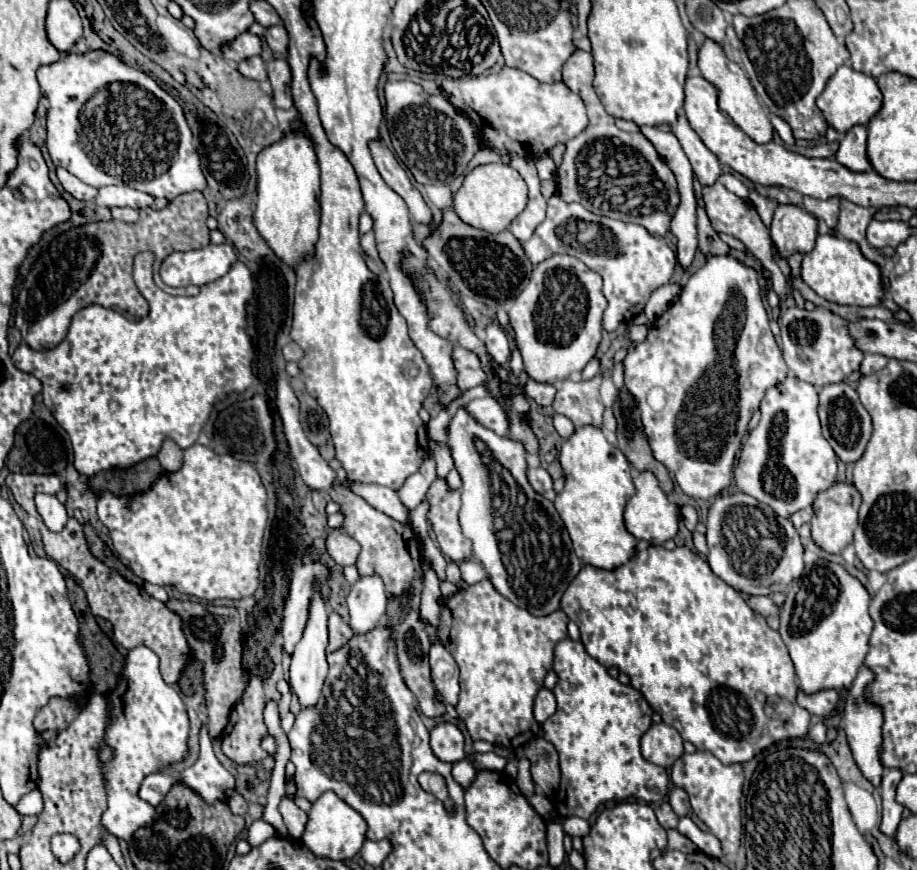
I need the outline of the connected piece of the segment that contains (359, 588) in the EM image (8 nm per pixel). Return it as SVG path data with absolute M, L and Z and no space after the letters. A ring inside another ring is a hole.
M378 575L360 577L348 593L352 629L358 633L374 629L384 619L386 599L386 589Z

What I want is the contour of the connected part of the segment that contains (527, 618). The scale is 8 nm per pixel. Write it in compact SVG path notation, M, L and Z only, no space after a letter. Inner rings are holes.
M484 579L468 589L460 589L446 601L452 613L450 631L442 635L446 649L460 667L458 717L466 723L474 741L488 741L506 749L516 749L540 733L534 719L534 697L554 663L554 647L568 635L568 617L554 611L536 617L500 595Z

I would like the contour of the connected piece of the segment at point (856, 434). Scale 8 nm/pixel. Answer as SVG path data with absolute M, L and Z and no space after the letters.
M830 383L824 385L820 389L820 423L822 423L822 433L828 439L828 443L832 445L834 453L838 455L838 459L842 459L844 463L856 463L868 443L868 437L872 435L872 423L870 423L870 415L868 411L862 407L858 393L852 385L848 383Z

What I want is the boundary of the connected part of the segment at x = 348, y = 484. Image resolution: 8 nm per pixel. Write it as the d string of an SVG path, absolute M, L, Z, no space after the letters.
M342 481L342 487L350 489L352 493L360 495L368 505L378 509L380 513L392 517L394 521L406 523L408 521L408 511L400 503L398 495L394 489L382 487L382 485L366 485L366 483L354 483L354 481Z

